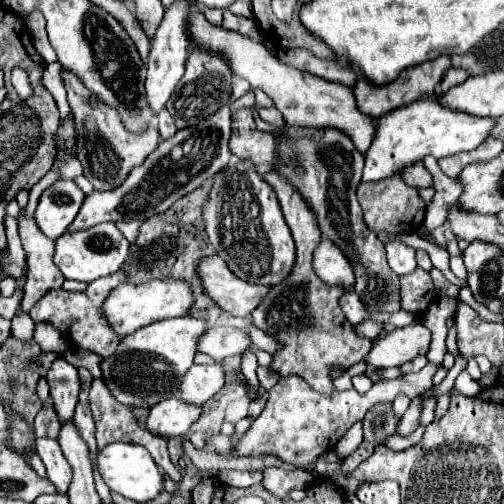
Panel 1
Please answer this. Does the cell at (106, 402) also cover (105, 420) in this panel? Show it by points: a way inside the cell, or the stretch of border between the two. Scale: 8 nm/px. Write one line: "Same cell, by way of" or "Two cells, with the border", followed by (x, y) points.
Same cell, by way of (108, 411)

